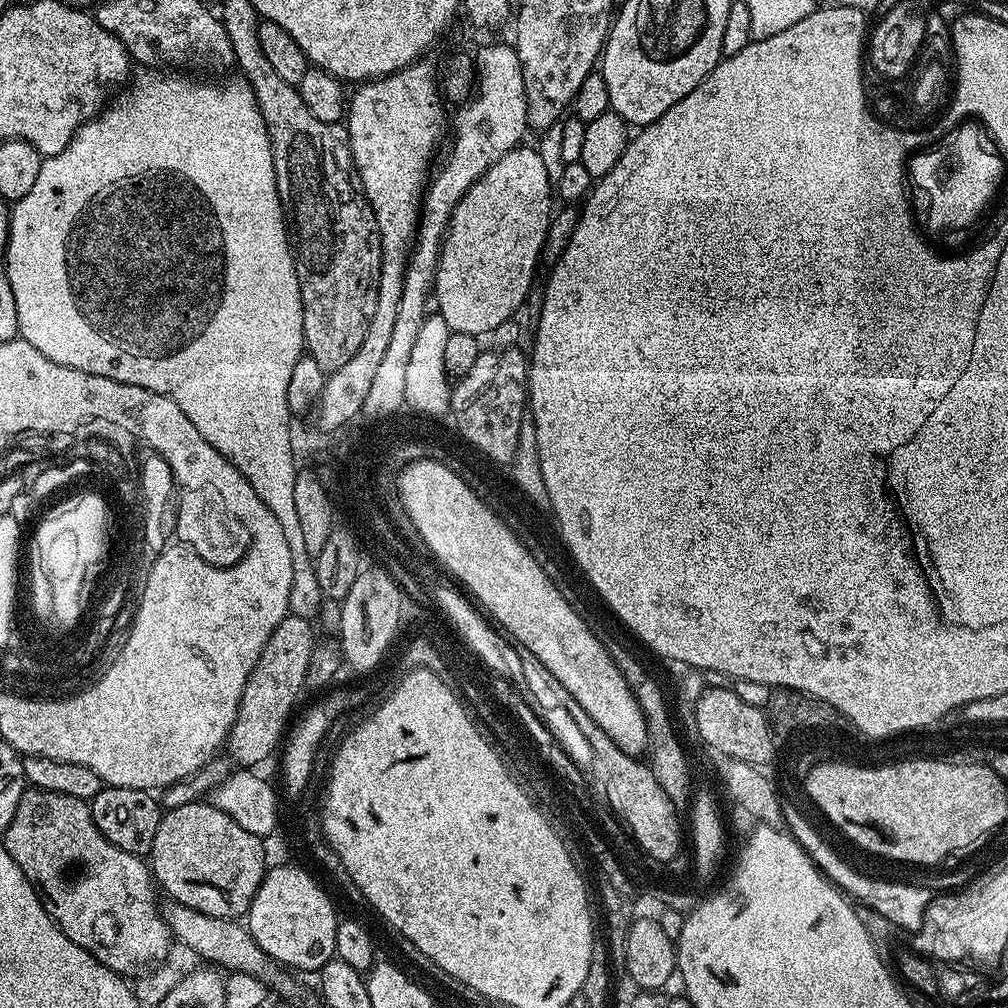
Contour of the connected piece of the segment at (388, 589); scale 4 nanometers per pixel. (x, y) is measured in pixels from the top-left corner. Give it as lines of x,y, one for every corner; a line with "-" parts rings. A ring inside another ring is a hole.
374,566
361,571
360,576
350,586
350,594
339,605
340,608
340,644
342,660
356,672
375,673
385,662
393,647
389,644
396,625
397,595
387,576
380,575

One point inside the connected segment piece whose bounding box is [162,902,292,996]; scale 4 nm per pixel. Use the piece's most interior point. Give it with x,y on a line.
227,941

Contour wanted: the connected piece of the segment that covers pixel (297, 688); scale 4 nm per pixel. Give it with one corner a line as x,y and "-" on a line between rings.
288,614
274,630
274,634
270,634
269,641
248,676
236,721
226,741
227,755
237,765
256,766
252,764
262,763
276,747
281,747
290,717
297,707
296,699
299,698
300,691
304,692
306,688
304,679
312,661
314,647
312,626
301,616

